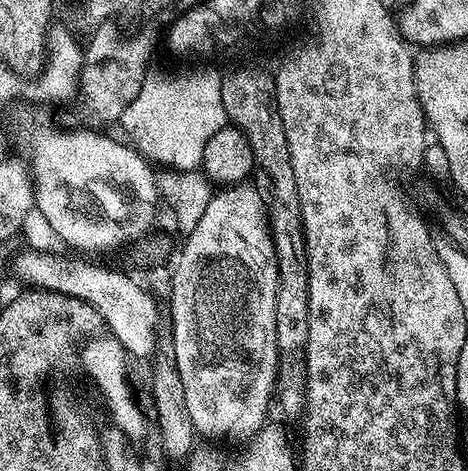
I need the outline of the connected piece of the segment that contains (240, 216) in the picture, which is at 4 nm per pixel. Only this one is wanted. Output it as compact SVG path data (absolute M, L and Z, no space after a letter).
M237 185L220 189L211 196L209 204L206 205L205 212L202 213L201 220L194 226L192 231L187 232L184 243L184 248L179 248L178 257L180 253L180 260L176 263L176 268L172 271L172 348L170 354L176 361L176 368L178 369L178 377L182 377L182 390L186 393L186 409L190 412L190 421L194 421L194 429L197 436L204 441L214 441L212 439L225 439L228 443L247 444L249 441L255 439L256 434L261 431L263 427L269 422L268 406L273 406L274 392L276 390L276 368L280 366L280 350L276 344L276 290L278 289L278 265L276 264L276 250L274 249L274 241L272 240L272 232L268 229L268 214L266 212L266 199L263 194L260 195L254 188L249 185Z

